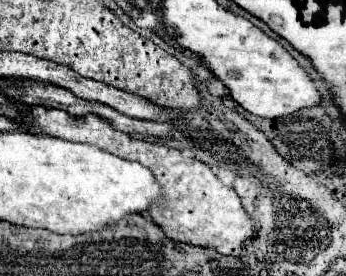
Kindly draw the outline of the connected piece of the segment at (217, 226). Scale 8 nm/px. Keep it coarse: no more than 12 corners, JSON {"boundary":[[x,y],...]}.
{"boundary":[[33,106],[43,134],[147,166],[171,240],[239,258],[259,232],[233,188],[177,148],[129,138],[93,114]]}

